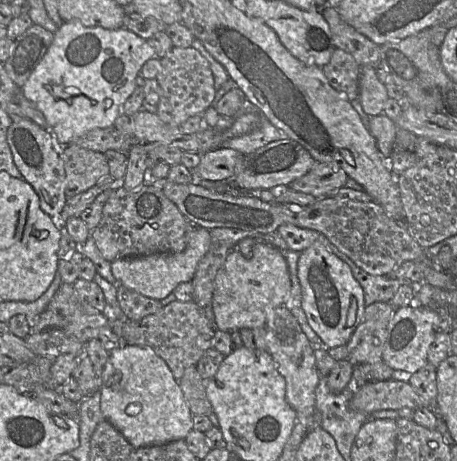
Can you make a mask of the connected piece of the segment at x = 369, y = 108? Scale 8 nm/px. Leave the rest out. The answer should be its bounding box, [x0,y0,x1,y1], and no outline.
[359,65,389,117]

